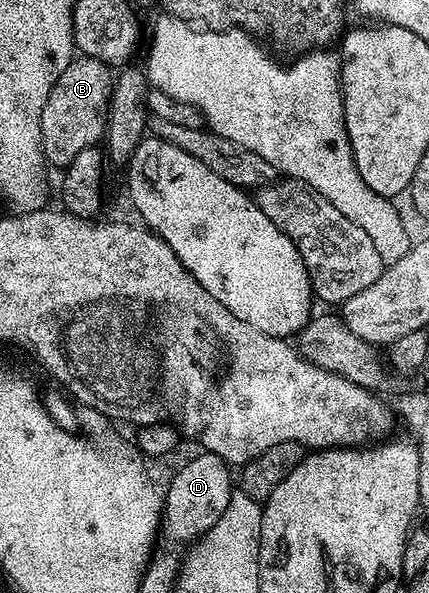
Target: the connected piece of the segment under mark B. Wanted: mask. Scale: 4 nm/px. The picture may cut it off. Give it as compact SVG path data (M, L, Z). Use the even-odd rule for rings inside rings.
M75 57L59 73L59 81L55 81L55 89L51 89L47 105L43 105L41 118L41 154L46 164L54 163L58 169L64 169L83 149L96 147L104 140L113 80L110 64L88 57Z

